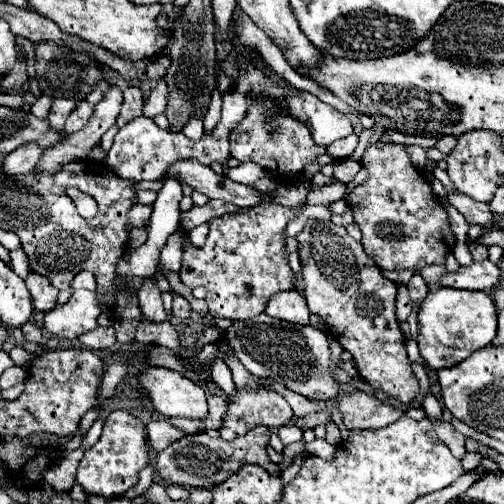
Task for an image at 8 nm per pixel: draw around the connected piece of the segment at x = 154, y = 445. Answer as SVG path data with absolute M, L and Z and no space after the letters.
M152 420L147 425L148 444L156 452L168 448L172 442L176 442L176 440L180 440L184 436L180 430L176 430L174 426L170 426L166 420Z

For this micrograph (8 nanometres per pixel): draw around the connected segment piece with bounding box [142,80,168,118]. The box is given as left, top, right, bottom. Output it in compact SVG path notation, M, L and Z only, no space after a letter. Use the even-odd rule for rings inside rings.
M160 80L158 86L152 90L150 98L144 102L142 114L144 114L146 118L154 118L154 116L158 116L160 112L164 112L164 110L166 110L166 96L168 96L168 92L166 92L166 82Z

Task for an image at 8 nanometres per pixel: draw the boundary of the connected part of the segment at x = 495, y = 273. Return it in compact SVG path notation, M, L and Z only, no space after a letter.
M490 260L472 262L468 268L460 268L456 274L446 274L440 282L442 286L450 288L464 288L464 290L492 290L498 286L502 272Z

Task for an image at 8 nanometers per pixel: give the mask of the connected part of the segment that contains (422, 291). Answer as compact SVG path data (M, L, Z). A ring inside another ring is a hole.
M414 274L408 282L408 294L410 294L410 300L416 304L416 306L422 306L424 302L424 296L428 296L428 286L424 282L424 278L420 274Z

